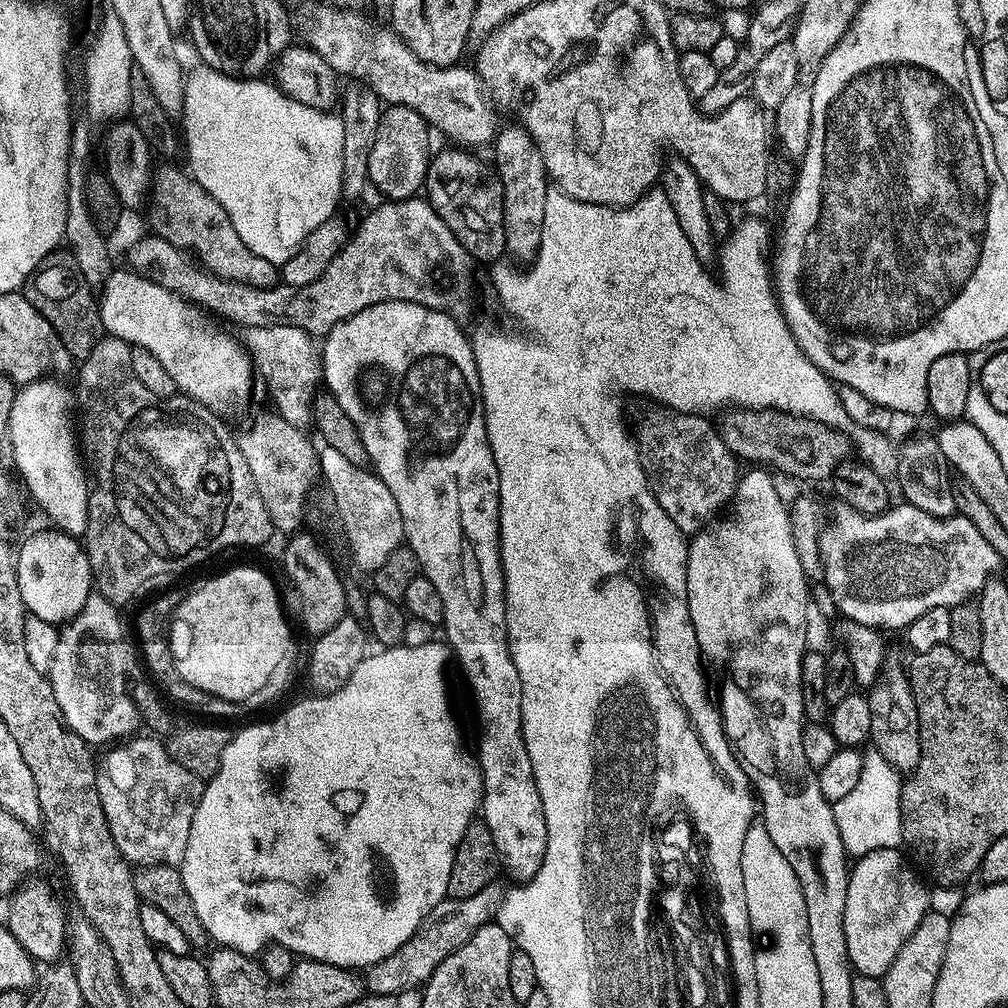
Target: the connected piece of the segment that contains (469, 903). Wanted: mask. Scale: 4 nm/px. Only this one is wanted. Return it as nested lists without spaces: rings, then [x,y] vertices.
[[[493,882],[482,886],[482,890],[478,890],[478,894],[470,898],[446,898],[438,906],[434,906],[422,926],[418,926],[415,934],[406,942],[402,942],[402,946],[398,946],[398,950],[394,950],[390,958],[382,958],[382,962],[367,969],[367,991],[377,996],[423,989],[434,970],[438,970],[438,966],[442,966],[442,962],[446,962],[446,958],[450,958],[450,954],[454,954],[454,950],[458,950],[458,946],[462,946],[462,942],[466,942],[470,934],[474,934],[474,930],[493,923],[496,912],[504,901],[505,891],[505,885]]]

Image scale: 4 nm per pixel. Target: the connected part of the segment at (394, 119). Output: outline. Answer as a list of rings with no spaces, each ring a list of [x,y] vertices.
[[[390,104],[381,111],[369,158],[369,181],[373,189],[376,187],[384,195],[381,197],[392,202],[410,200],[423,189],[430,159],[428,132],[430,125],[410,106]]]

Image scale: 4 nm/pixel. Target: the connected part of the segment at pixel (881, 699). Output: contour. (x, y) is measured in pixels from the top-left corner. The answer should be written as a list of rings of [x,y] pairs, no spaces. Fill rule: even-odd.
[[[889,667],[883,678],[867,693],[870,702],[870,744],[886,762],[901,774],[911,774],[922,754],[918,710],[910,690],[907,671]]]

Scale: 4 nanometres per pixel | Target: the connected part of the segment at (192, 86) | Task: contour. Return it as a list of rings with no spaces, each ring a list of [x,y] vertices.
[[[199,66],[187,73],[184,82],[184,107],[182,109],[182,115],[184,115],[184,128],[182,124],[182,140],[186,145],[186,152],[188,148],[188,164],[187,167],[190,169],[191,175],[196,177],[196,181],[202,185],[202,187],[211,194],[216,201],[222,206],[222,210],[226,210],[228,215],[228,220],[234,222],[234,230],[238,230],[238,238],[242,238],[242,242],[246,242],[246,246],[250,246],[250,250],[254,250],[254,254],[258,254],[258,258],[266,258],[266,262],[281,266],[286,263],[286,261],[291,258],[296,251],[298,251],[304,244],[304,239],[311,234],[312,230],[317,230],[318,226],[322,223],[326,223],[328,220],[333,219],[337,215],[336,203],[341,203],[341,192],[342,192],[342,174],[343,174],[343,122],[339,115],[331,116],[333,113],[331,111],[325,110],[323,108],[311,108],[310,106],[302,106],[302,102],[297,100],[291,100],[288,95],[280,91],[276,87],[275,83],[269,82],[264,78],[237,78],[235,76],[228,76],[225,72],[216,72],[213,68],[207,66]]]

